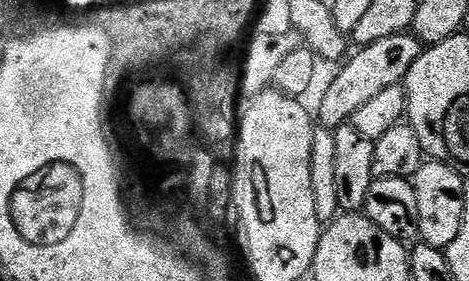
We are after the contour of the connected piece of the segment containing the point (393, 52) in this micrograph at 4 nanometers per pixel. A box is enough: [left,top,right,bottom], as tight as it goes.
[320,33,422,129]

